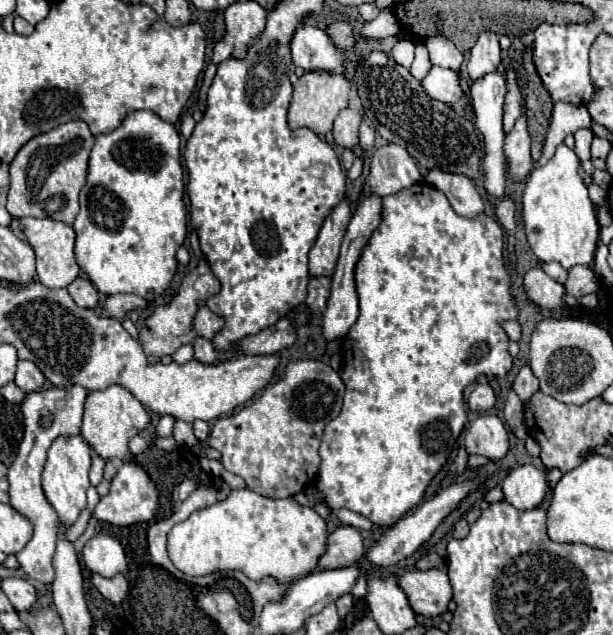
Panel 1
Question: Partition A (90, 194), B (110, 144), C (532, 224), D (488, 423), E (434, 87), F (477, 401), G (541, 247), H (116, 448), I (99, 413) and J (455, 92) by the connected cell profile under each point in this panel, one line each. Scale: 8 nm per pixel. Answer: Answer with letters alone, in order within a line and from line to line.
A B
C G
D
E J
F
H I

